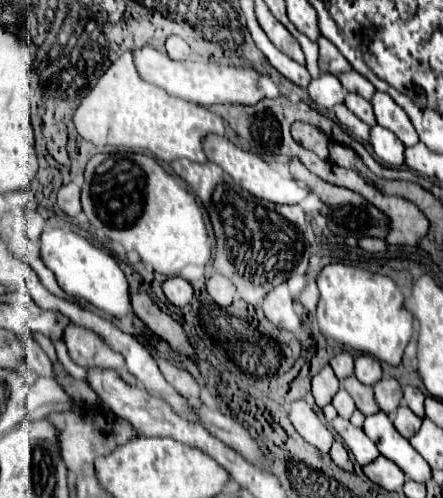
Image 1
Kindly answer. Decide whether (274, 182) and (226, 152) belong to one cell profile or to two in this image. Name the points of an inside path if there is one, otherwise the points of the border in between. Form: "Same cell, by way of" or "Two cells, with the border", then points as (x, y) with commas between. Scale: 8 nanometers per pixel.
Same cell, by way of (270, 182), (247, 168)

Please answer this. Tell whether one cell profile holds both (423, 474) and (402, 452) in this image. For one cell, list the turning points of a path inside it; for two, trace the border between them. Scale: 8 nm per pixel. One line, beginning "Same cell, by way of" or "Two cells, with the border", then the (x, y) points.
Same cell, by way of (420, 472)

